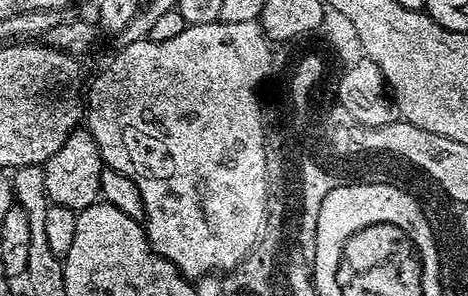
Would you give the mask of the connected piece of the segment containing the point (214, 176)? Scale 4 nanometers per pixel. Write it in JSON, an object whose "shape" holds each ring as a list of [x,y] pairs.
{"shape":[[[216,21],[198,26],[186,25],[175,40],[159,40],[158,42],[136,42],[120,47],[117,55],[105,66],[105,71],[93,82],[89,90],[89,106],[87,102],[87,129],[92,134],[95,144],[99,144],[101,158],[106,167],[111,170],[123,172],[139,188],[143,196],[143,208],[145,217],[143,225],[145,235],[149,237],[149,243],[153,250],[163,256],[186,278],[200,280],[206,276],[216,275],[217,270],[236,271],[253,253],[253,234],[257,234],[257,226],[261,226],[261,206],[266,206],[265,181],[269,176],[265,175],[266,157],[263,156],[265,136],[258,122],[257,98],[261,81],[269,70],[269,49],[271,43],[265,37],[265,31],[257,22],[244,22],[243,24],[227,24]]]}

